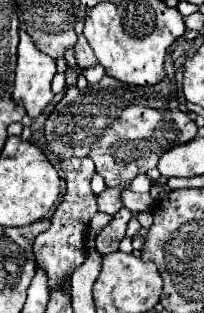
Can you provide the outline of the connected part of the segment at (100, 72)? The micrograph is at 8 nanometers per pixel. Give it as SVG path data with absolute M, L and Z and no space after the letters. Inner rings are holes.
M95 64L95 66L85 68L85 70L83 70L83 76L85 76L85 80L87 80L89 84L93 84L93 82L99 82L99 80L105 76L105 70L103 70L99 64Z

